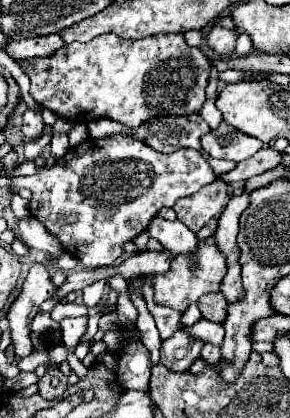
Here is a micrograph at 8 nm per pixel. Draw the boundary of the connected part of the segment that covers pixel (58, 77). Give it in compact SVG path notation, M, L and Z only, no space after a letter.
M115 33L99 35L87 43L63 45L55 57L23 59L23 69L31 79L31 97L45 109L71 123L89 123L95 119L111 119L131 129L163 115L191 115L205 103L205 87L209 81L209 59L197 47L189 47L183 35L151 35L143 39L123 39Z

